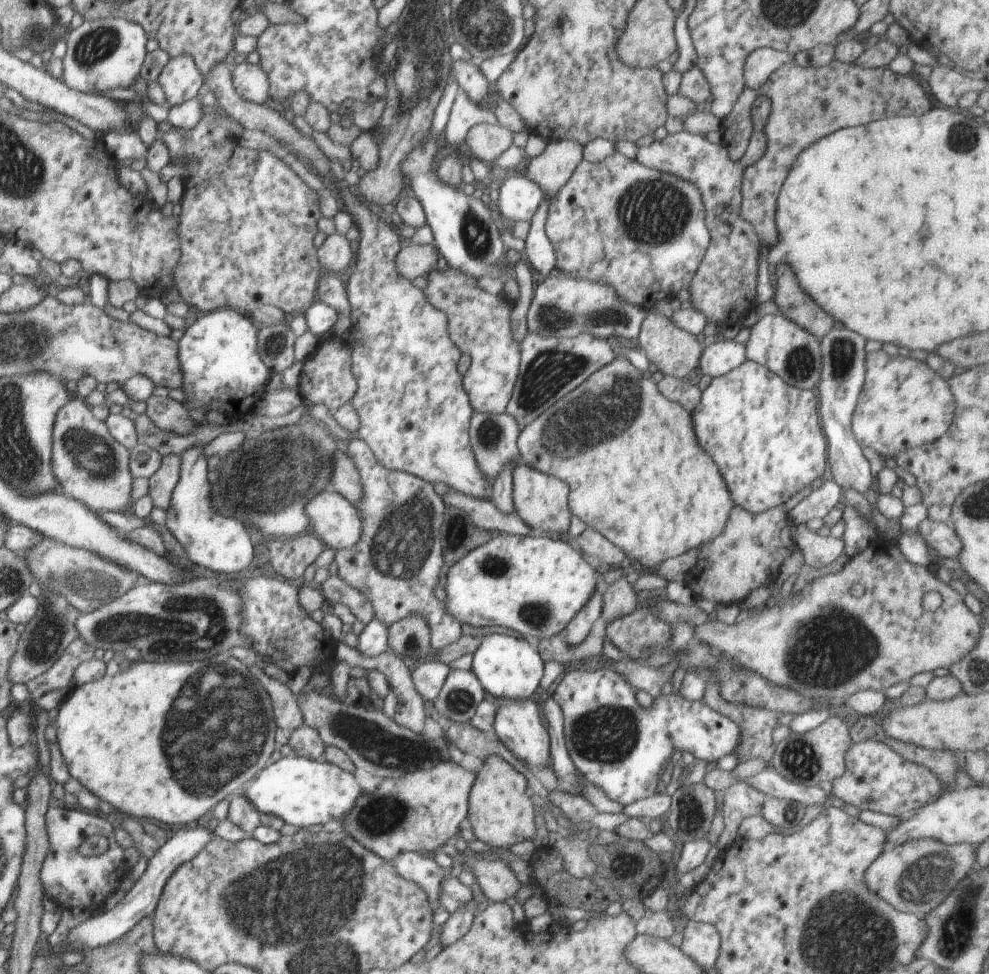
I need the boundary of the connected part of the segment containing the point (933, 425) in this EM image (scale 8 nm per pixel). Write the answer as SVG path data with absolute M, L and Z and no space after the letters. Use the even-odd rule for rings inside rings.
M882 350L867 354L864 384L851 418L852 432L862 448L872 448L892 460L900 451L942 438L954 415L955 400L948 382L926 364L906 356L888 356Z

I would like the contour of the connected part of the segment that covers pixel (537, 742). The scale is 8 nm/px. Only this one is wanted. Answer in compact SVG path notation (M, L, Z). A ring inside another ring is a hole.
M524 699L505 701L500 704L500 706L496 707L493 728L504 746L535 771L551 767L549 734L543 722L540 722L536 702Z

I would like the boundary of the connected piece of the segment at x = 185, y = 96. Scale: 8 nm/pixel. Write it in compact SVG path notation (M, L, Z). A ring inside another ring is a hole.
M188 55L172 57L161 70L157 82L172 109L186 101L194 102L206 84L194 59Z

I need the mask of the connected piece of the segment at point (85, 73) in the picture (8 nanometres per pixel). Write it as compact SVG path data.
M123 18L96 19L96 22L84 20L63 42L67 49L61 58L61 80L71 89L87 95L104 96L108 90L132 88L141 77L147 40L140 25Z

